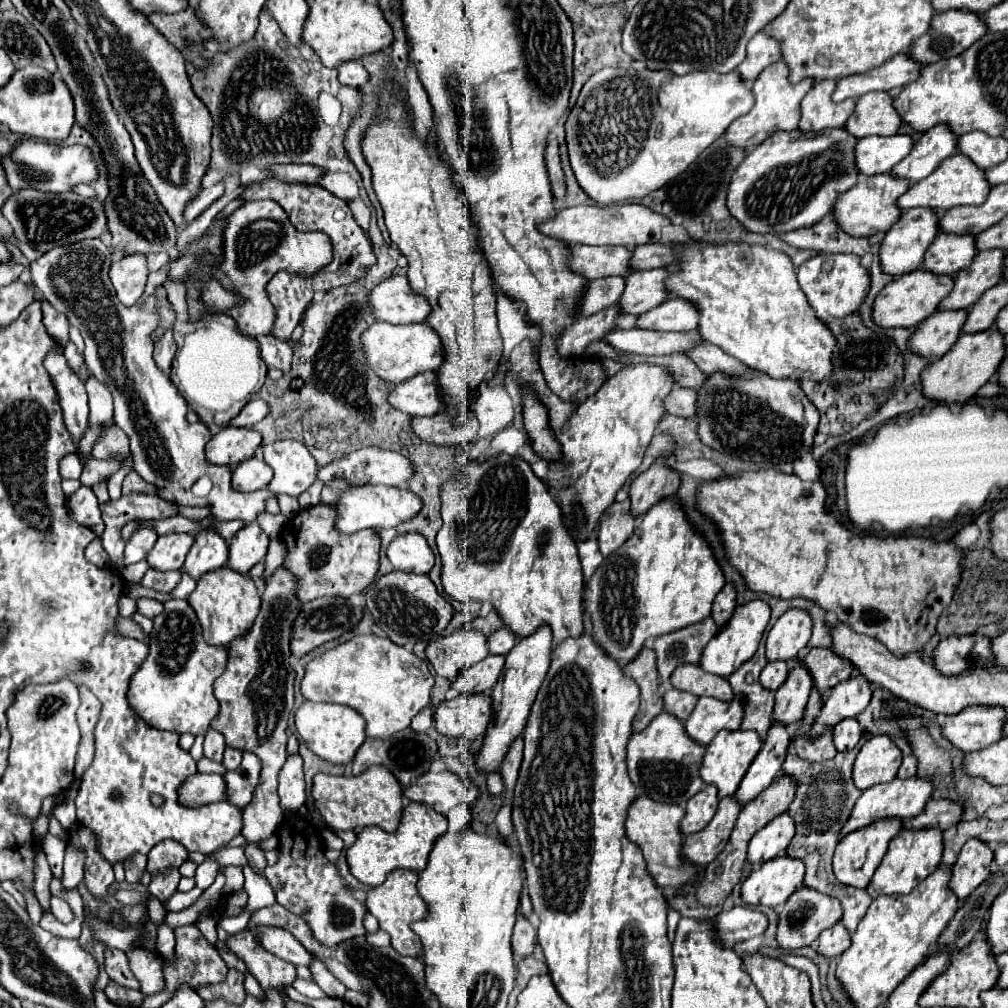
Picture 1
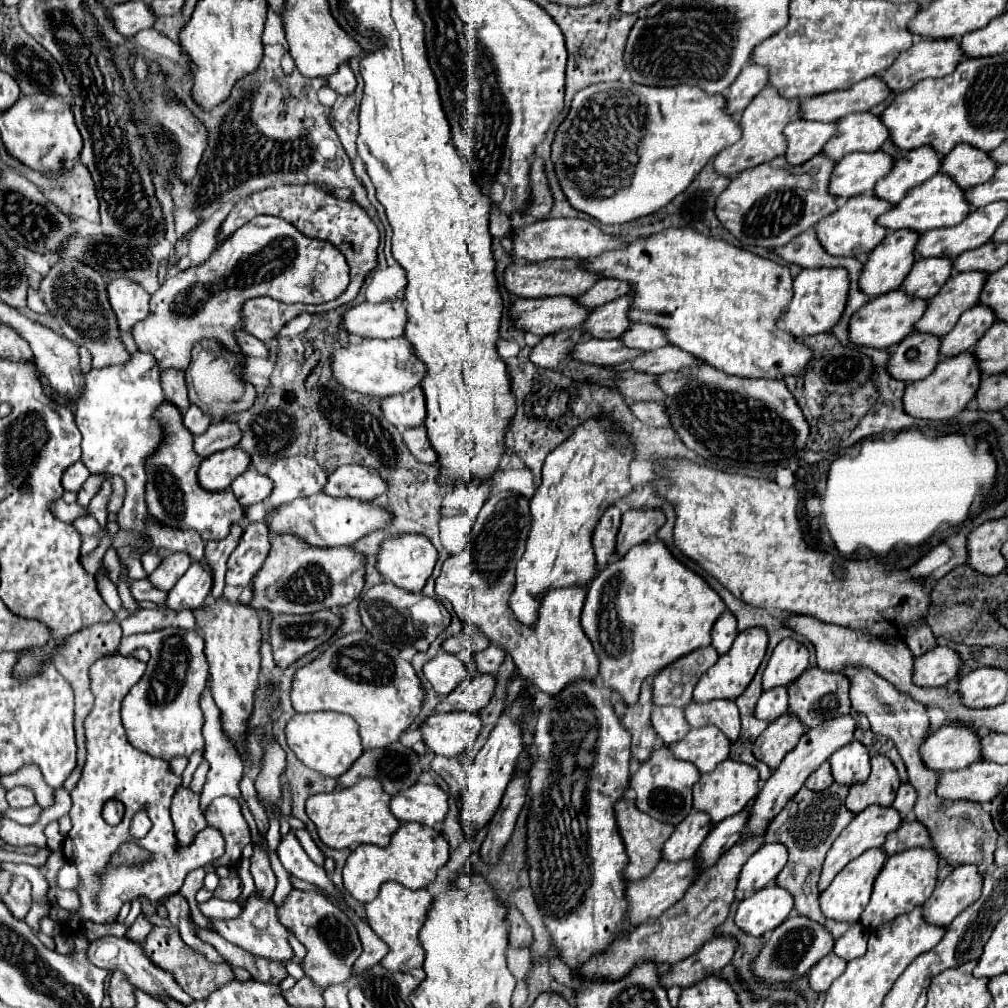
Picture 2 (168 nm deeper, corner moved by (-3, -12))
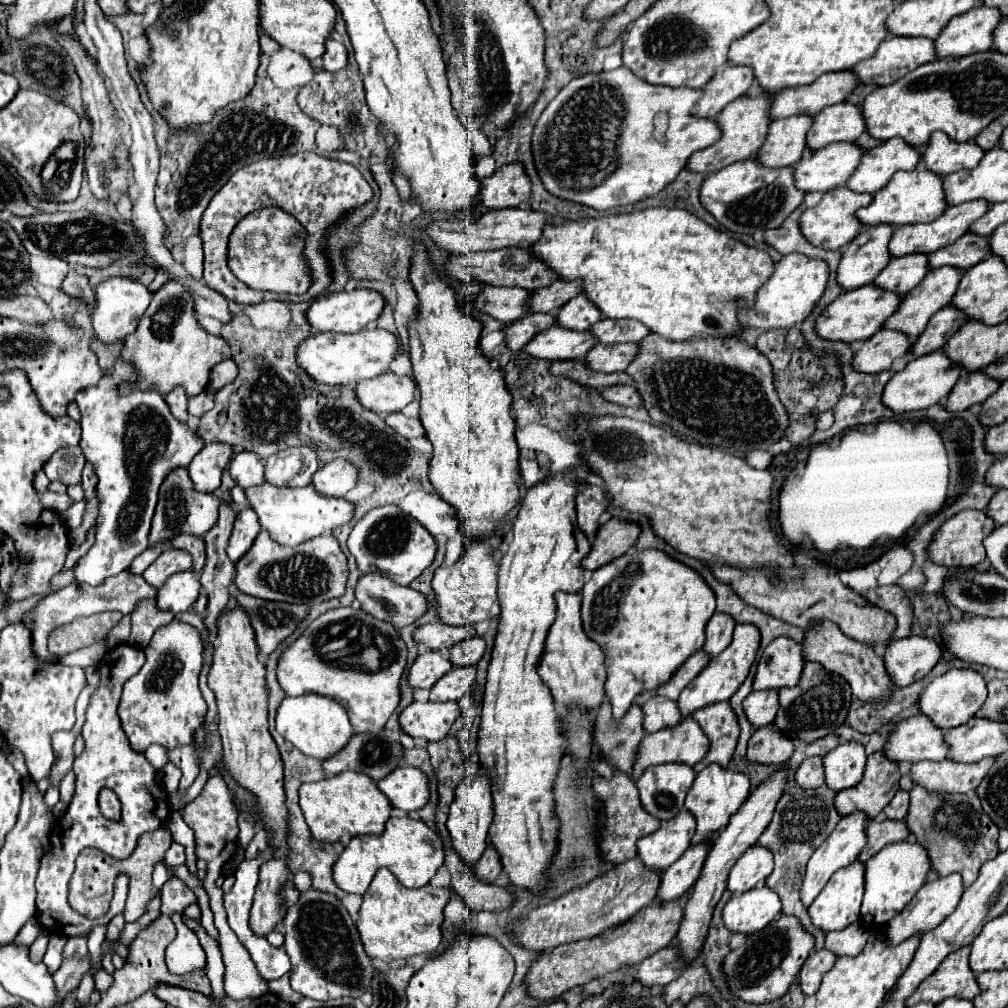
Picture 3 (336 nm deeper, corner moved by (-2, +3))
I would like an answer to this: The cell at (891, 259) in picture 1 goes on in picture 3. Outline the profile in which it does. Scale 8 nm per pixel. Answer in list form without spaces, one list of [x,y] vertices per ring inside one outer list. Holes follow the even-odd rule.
[[[878,224],[878,228],[864,228],[848,246],[842,248],[842,260],[836,276],[840,286],[854,290],[874,282],[878,272],[882,272],[882,268],[886,268],[886,264],[890,262],[890,252],[886,252],[886,244],[890,242],[890,232],[894,230],[888,224]]]

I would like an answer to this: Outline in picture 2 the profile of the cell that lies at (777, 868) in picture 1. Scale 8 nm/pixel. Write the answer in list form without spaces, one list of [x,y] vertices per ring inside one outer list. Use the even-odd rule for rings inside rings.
[[[777,885],[765,887],[739,903],[735,925],[753,937],[763,937],[777,929],[793,909],[793,899]]]

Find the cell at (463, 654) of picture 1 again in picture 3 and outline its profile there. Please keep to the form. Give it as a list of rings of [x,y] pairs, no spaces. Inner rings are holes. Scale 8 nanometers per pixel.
[[[424,652],[416,658],[416,662],[410,668],[408,682],[414,688],[432,688],[436,680],[440,680],[446,672],[452,670],[450,660],[446,660],[446,654],[442,652]]]

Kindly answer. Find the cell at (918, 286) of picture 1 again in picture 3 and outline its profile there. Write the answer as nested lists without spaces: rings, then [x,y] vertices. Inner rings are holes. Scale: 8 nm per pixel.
[[[866,284],[862,288],[848,290],[840,298],[836,298],[818,318],[816,330],[822,338],[828,338],[828,340],[862,342],[874,336],[874,332],[884,328],[884,322],[900,308],[900,302],[902,302],[902,296],[898,296],[898,292],[886,292],[876,284]]]

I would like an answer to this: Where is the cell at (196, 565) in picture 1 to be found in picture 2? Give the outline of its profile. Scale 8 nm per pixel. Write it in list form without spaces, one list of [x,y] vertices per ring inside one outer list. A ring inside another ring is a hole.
[[[193,563],[189,567],[189,571],[169,591],[165,605],[173,611],[201,609],[209,597],[211,585],[213,585],[211,571],[205,565],[199,567],[199,563]]]

